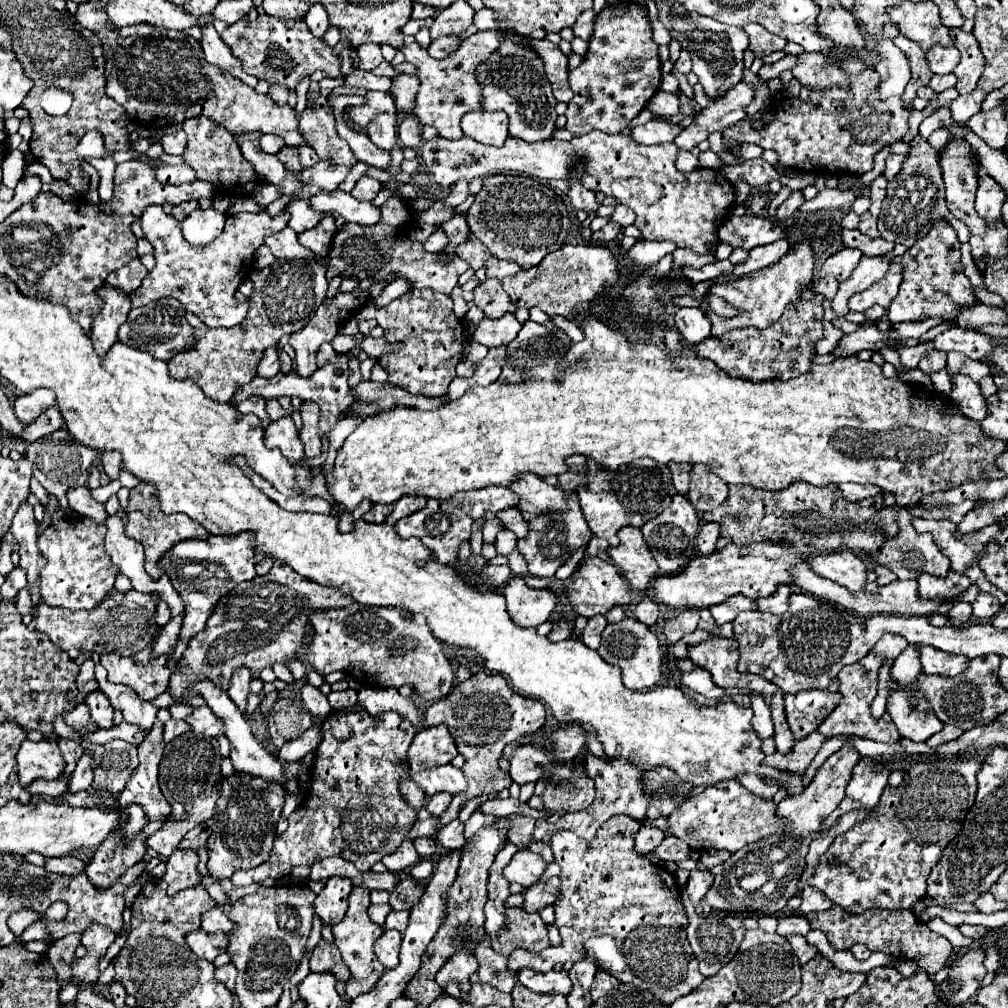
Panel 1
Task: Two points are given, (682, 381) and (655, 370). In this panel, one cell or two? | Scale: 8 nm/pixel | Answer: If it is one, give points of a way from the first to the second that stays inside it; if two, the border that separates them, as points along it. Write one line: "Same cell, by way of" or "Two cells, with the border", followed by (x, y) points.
Same cell, by way of (668, 380)

